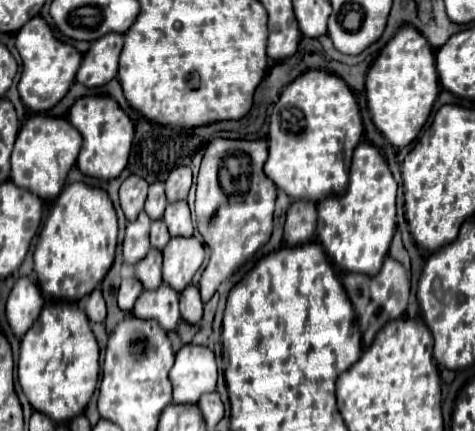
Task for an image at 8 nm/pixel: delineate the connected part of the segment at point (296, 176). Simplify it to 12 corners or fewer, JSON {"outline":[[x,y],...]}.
{"outline":[[306,70],[269,117],[264,173],[294,200],[344,192],[364,134],[348,84]]}

